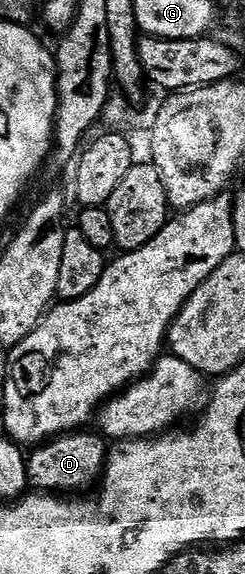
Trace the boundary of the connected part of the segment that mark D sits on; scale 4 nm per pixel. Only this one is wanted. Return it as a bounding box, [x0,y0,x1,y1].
[25,429,107,493]

